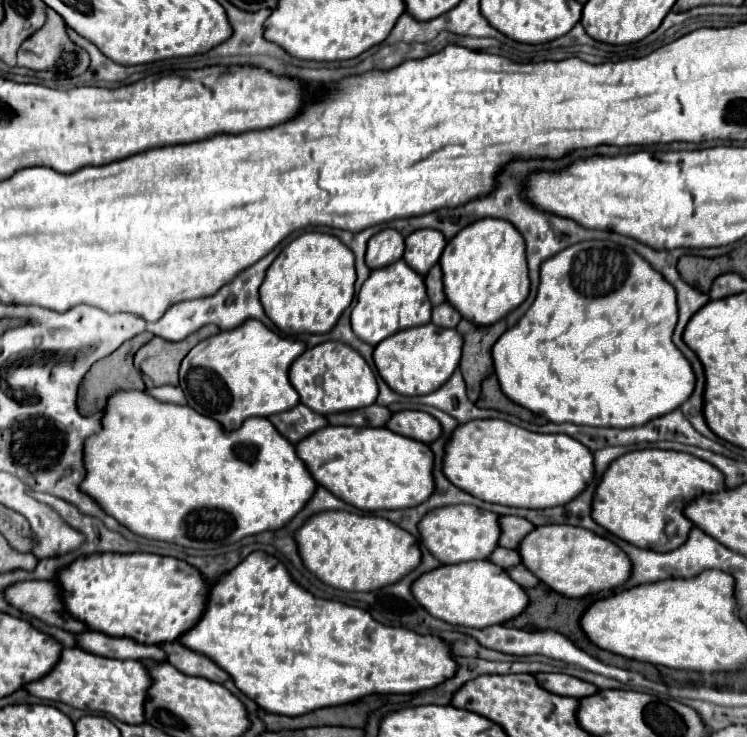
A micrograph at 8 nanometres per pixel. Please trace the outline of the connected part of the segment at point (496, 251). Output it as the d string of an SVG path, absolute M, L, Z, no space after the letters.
M482 218L462 228L446 244L440 266L448 304L452 304L462 318L478 326L490 326L502 320L526 300L530 290L524 238L506 220Z

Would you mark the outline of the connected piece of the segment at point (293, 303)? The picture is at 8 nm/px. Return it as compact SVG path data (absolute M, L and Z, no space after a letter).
M306 232L292 240L272 262L260 286L266 316L286 334L324 334L334 328L354 298L354 256L336 236Z

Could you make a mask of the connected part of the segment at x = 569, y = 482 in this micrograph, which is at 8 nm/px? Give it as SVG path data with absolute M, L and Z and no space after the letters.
M486 418L458 424L444 446L442 472L464 492L516 508L552 508L576 498L594 476L592 452L566 434L536 434L508 420Z

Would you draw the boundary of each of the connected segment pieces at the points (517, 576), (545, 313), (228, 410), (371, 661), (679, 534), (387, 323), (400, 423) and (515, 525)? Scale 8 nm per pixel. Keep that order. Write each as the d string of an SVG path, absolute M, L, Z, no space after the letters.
M518 564L516 568L506 568L506 572L508 572L508 576L512 576L512 580L516 580L516 584L520 584L522 588L532 588L532 586L538 584L538 578L536 578L530 570L526 570L522 564Z
M588 240L580 244L572 244L572 248L566 248L564 252L558 252L556 256L544 260L540 268L540 286L536 300L528 308L528 312L518 320L516 326L506 330L498 342L492 348L492 360L496 368L496 376L500 380L502 392L516 404L546 416L552 422L572 422L572 424L584 424L584 426L610 426L610 428L632 428L632 426L642 426L658 416L664 416L676 408L682 406L684 400L694 390L694 372L690 362L682 356L682 352L674 346L672 342L672 332L678 320L678 306L676 306L676 290L672 284L660 276L642 256L638 256L632 248L618 246L616 242L610 240Z
M246 320L240 328L234 328L232 332L220 332L198 342L186 354L180 366L180 388L186 394L188 406L192 406L196 412L204 416L218 420L226 430L236 430L246 418L270 416L284 410L292 410L300 402L298 392L292 388L288 380L288 368L304 350L304 342L282 338L258 320Z
M252 552L234 570L224 574L210 590L202 620L180 642L206 654L224 668L234 684L258 706L274 714L302 716L326 706L340 706L368 694L408 694L434 688L456 672L452 646L438 636L422 636L408 628L376 622L366 610L336 600L316 598L290 578L280 560L264 552Z
M644 448L616 458L602 474L592 500L592 518L610 534L638 548L668 552L688 538L692 522L684 516L688 500L724 488L720 472L712 464L684 452Z
M398 260L396 264L390 264L386 268L372 270L368 280L362 284L356 298L356 306L352 308L352 330L360 340L376 346L384 338L400 330L428 324L430 312L432 312L432 304L426 294L424 278L412 268L408 268L404 260Z
M402 410L402 412L394 412L388 418L386 424L388 430L402 434L406 438L414 438L418 442L430 444L440 436L440 424L436 418L432 418L426 412L418 412L418 410Z
M502 516L500 518L500 546L504 548L518 548L520 540L532 530L534 526L528 520L518 516Z

